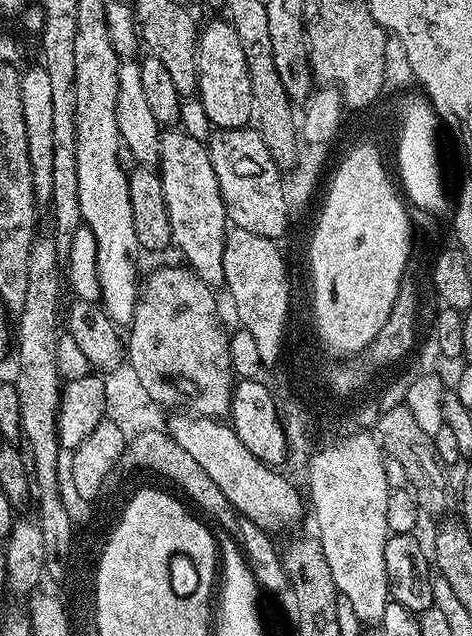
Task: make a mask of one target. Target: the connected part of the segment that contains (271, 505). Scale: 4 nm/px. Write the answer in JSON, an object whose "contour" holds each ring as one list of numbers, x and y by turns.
{"contour":[[183,413,172,414,175,416,172,417,171,428,169,428,171,438,177,441,177,445,181,445,181,449,185,449,185,453,193,456,193,461,197,461,197,465,201,465,201,469,205,469,205,473,209,473,209,477,213,477,217,489,221,489,221,493,225,493,227,500,243,517,248,518,249,521,268,533,283,531,286,527,293,526,302,517,303,507,305,511,304,496,303,499,299,496,298,489,279,472,282,470,262,463,257,457,253,457,253,453,249,453,249,449,245,449,241,437,237,437,237,433,230,425,215,417,200,417,194,413,179,414]]}

